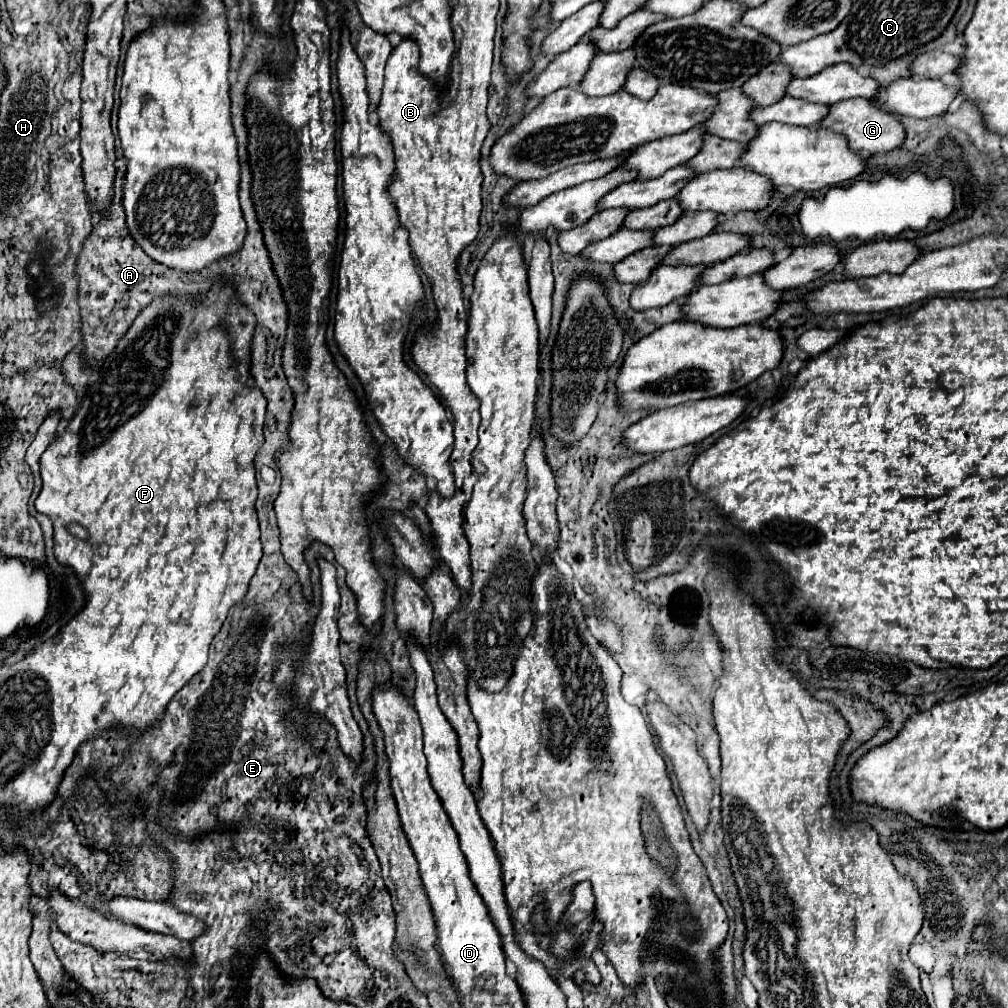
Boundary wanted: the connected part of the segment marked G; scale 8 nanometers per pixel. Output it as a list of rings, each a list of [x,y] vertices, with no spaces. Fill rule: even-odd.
[[[851,98],[839,104],[831,104],[825,120],[819,122],[819,128],[845,136],[849,142],[849,148],[855,152],[871,152],[871,154],[887,152],[887,150],[899,148],[905,140],[905,128],[899,122],[899,118],[891,112],[879,110],[869,100],[863,100],[863,98]]]

